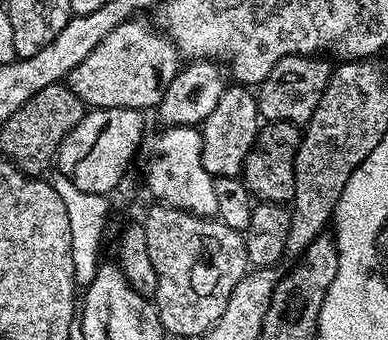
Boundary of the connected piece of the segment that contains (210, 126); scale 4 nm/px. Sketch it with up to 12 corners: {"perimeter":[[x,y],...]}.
{"perimeter":[[226,86],[199,125],[203,170],[240,177],[258,127],[256,95]]}

